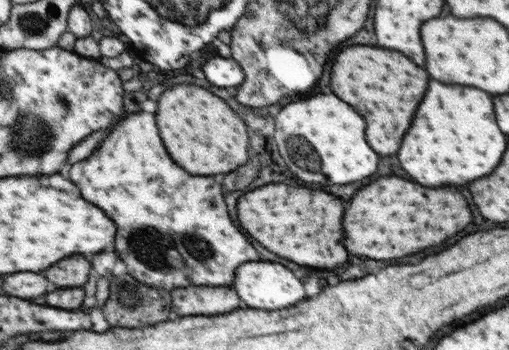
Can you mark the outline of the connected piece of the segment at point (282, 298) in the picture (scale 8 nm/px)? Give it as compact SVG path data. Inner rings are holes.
M248 261L244 265L240 265L240 269L236 269L236 277L232 287L236 289L238 297L252 309L284 309L290 307L302 299L306 299L304 293L304 285L300 279L294 277L294 273L290 269L286 269L280 263L270 263L270 261Z

